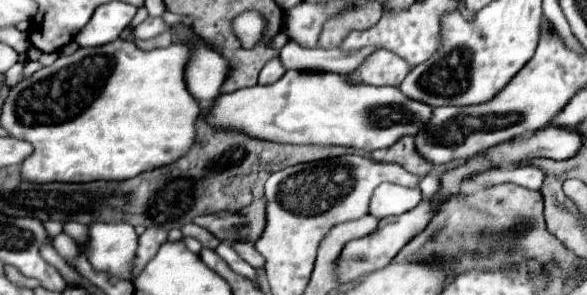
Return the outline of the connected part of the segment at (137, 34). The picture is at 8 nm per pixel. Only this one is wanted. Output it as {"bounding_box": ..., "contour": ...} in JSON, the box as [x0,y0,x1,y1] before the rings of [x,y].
{"bounding_box":[133,17,169,39],"contour":[[[147,17],[141,25],[135,27],[133,31],[133,39],[151,39],[155,35],[159,35],[161,31],[169,29],[169,25],[165,25],[161,19],[155,19],[155,17]]]}

